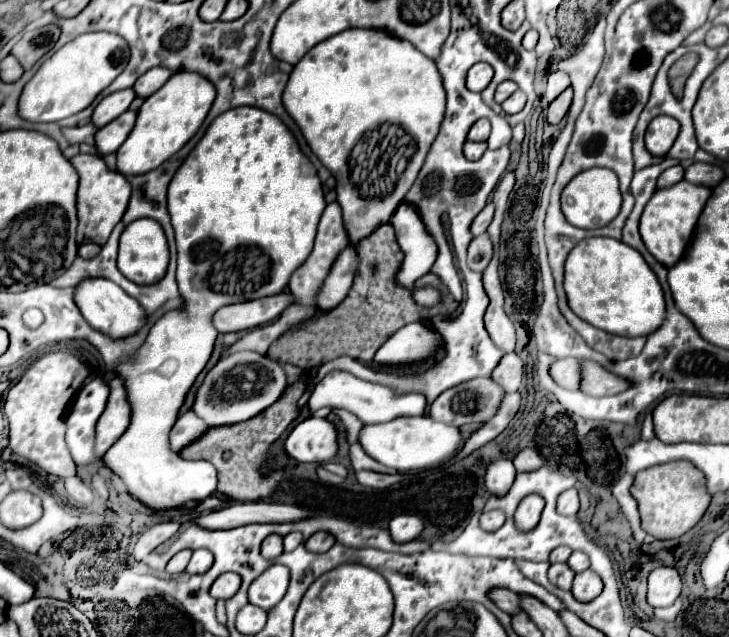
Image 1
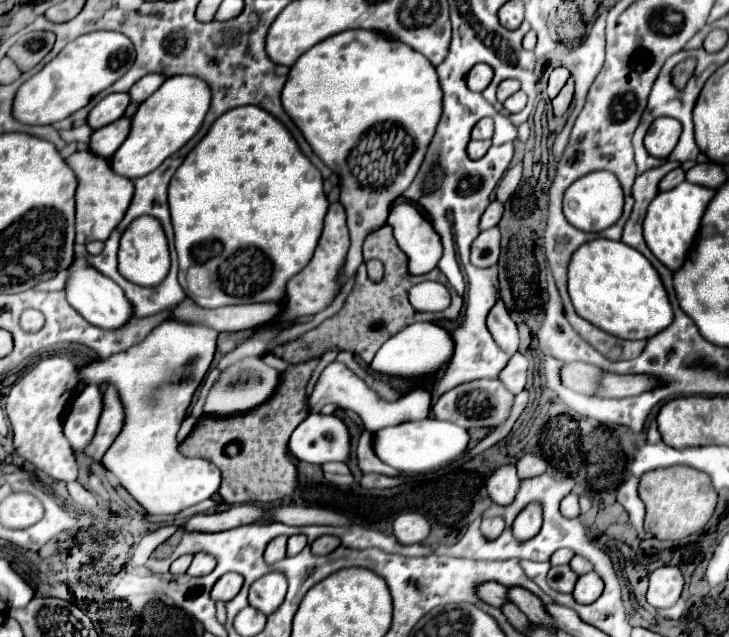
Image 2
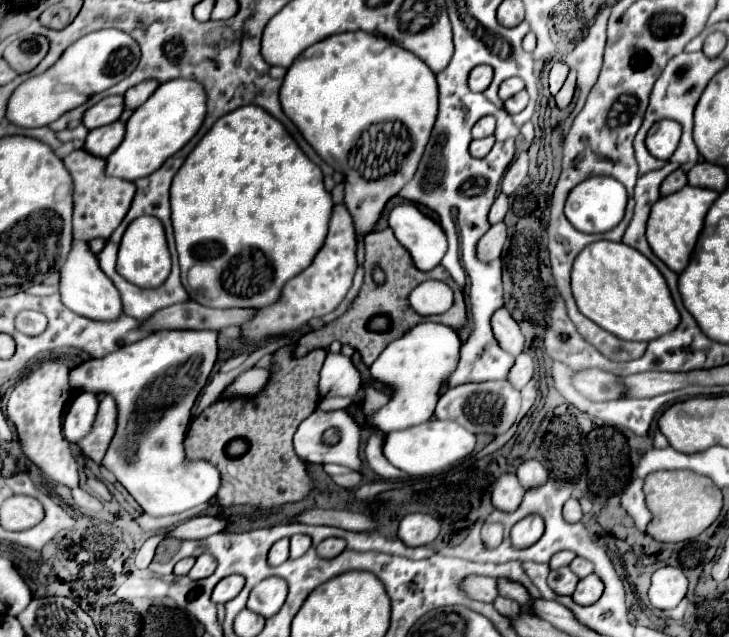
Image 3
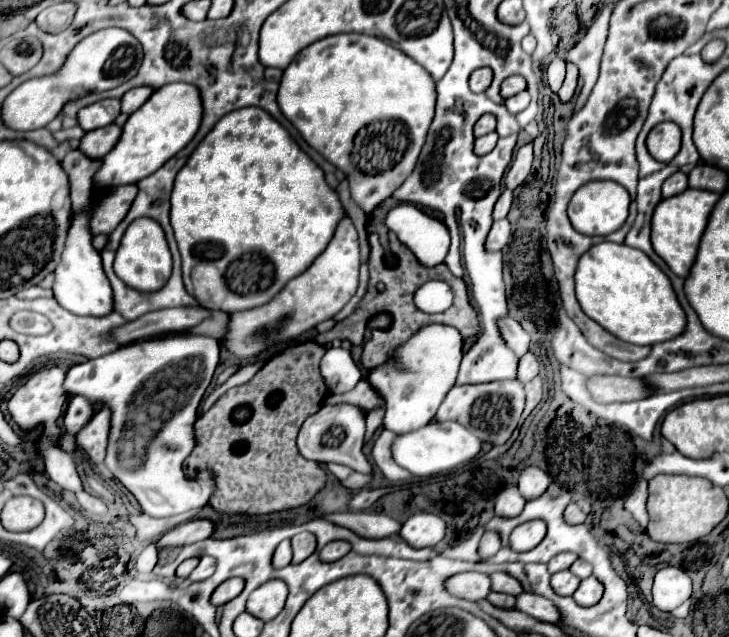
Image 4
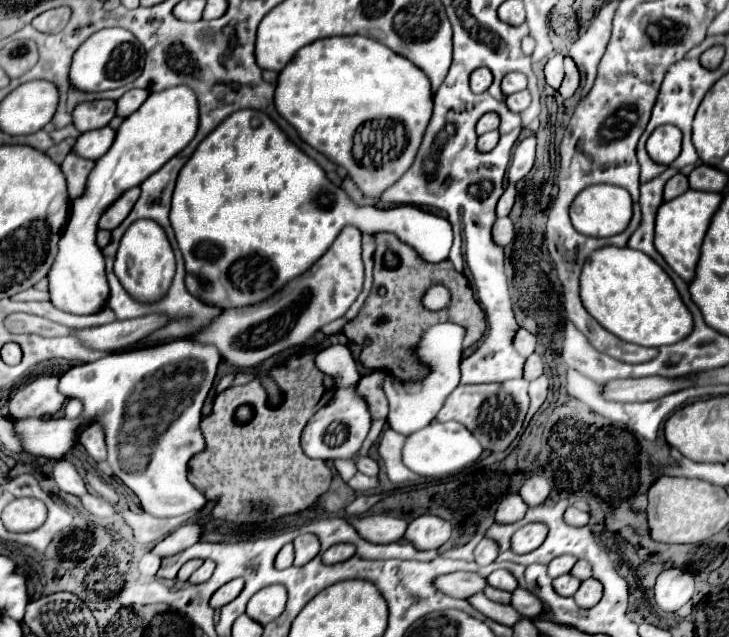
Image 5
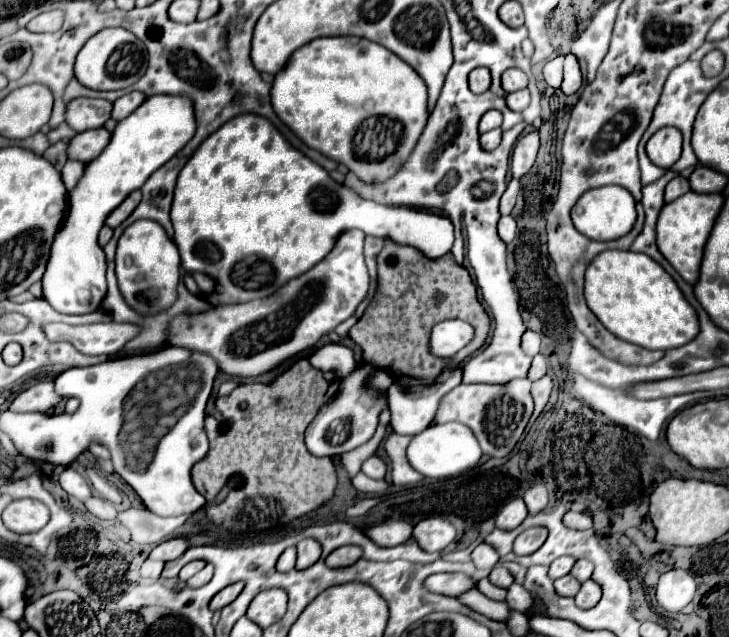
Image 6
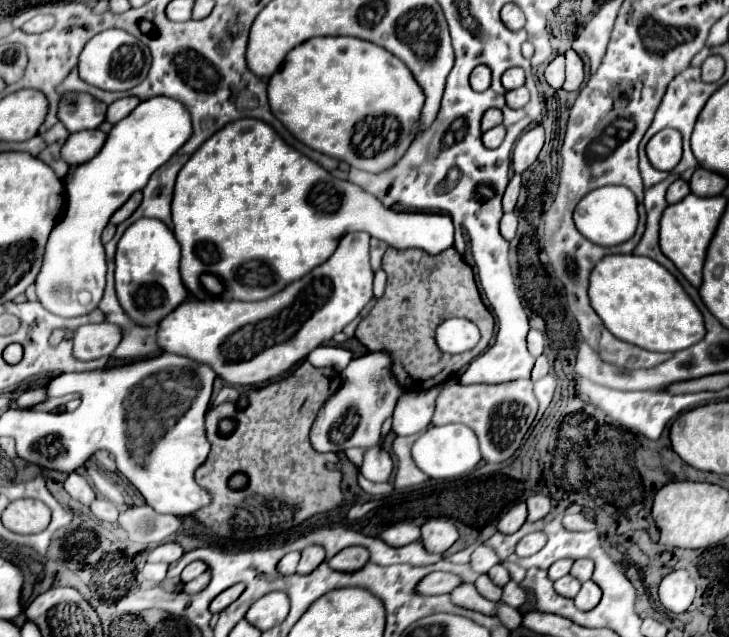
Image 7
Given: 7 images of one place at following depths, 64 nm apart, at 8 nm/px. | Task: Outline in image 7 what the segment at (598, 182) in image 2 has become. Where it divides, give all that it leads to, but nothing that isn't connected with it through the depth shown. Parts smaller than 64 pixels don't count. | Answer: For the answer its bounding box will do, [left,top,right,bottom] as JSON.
[574,186,638,246]

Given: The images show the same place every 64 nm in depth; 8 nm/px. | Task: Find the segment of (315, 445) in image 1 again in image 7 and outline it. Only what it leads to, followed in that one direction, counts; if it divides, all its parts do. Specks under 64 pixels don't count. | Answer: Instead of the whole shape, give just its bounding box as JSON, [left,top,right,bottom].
[310,350,404,482]

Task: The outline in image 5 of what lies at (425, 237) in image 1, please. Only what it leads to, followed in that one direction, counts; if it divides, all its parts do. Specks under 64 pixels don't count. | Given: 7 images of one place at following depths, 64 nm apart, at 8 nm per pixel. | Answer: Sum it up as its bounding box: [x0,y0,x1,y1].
[170,110,452,306]

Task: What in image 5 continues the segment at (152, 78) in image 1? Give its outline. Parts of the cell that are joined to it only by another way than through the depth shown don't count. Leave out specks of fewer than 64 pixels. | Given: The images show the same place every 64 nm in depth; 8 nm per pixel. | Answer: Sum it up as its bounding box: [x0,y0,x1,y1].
[116,90,148,118]

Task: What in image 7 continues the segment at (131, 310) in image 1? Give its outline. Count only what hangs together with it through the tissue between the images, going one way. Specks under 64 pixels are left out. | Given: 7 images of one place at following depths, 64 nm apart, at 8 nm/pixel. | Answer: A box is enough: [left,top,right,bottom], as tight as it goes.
[34,96,190,318]

